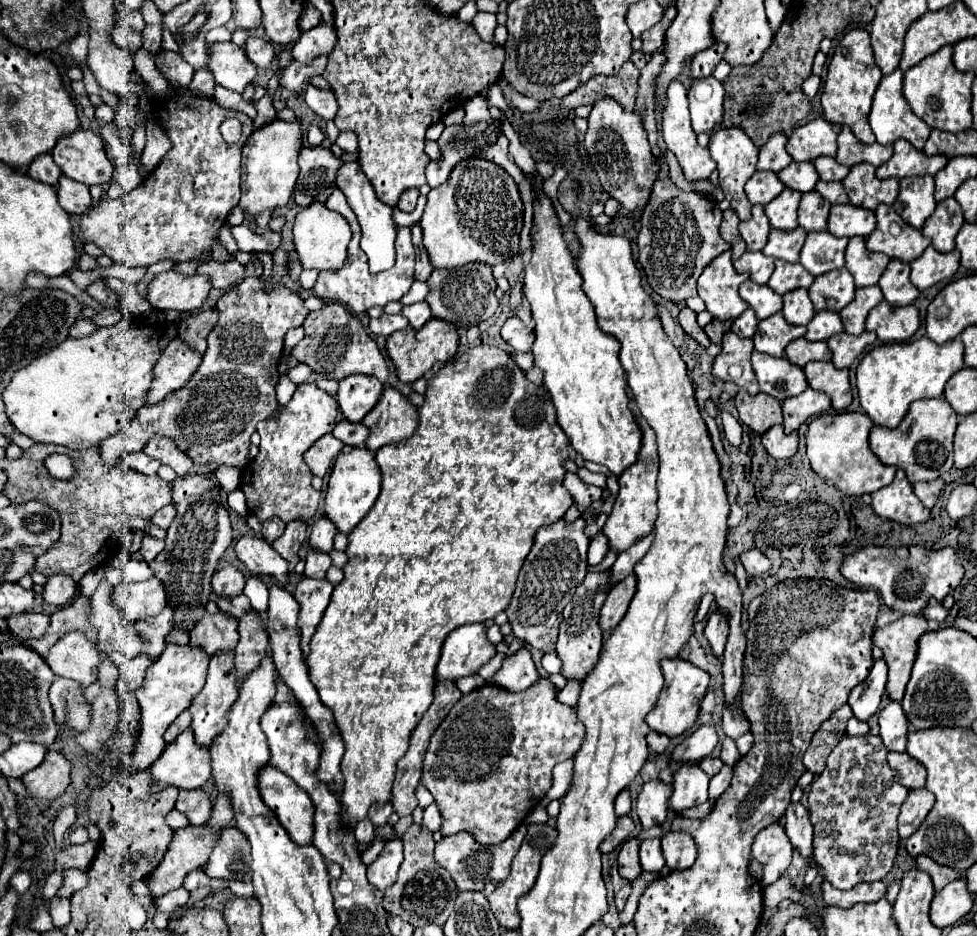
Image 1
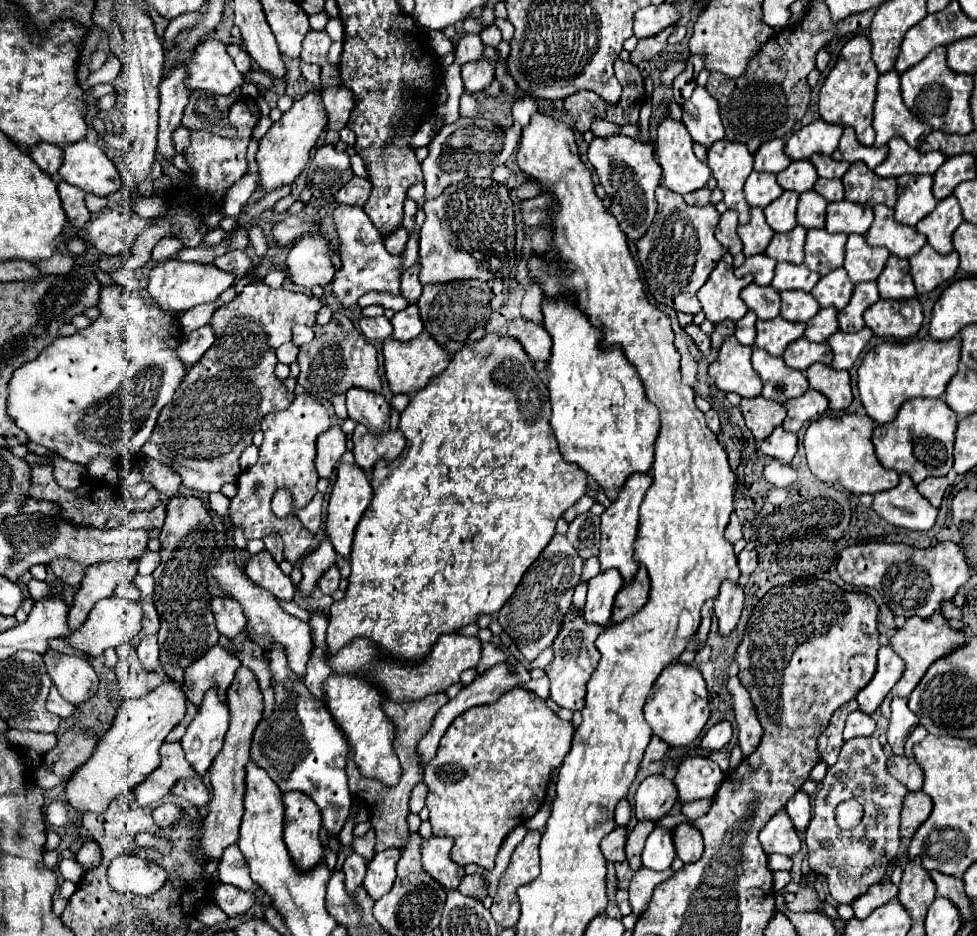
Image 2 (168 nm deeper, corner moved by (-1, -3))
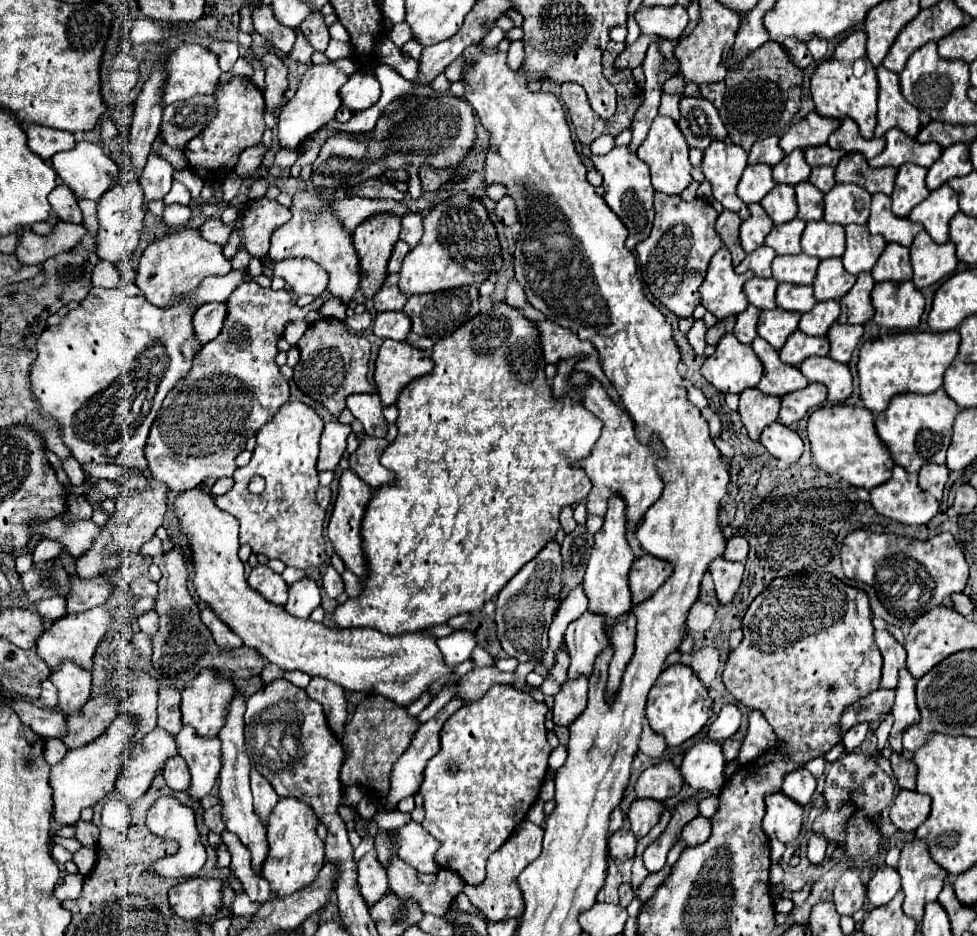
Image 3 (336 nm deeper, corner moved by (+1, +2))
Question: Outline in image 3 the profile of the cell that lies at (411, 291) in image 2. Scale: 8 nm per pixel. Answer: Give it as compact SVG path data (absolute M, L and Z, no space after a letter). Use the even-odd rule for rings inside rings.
M388 275L382 289L374 295L374 311L382 313L382 311L402 311L404 303L406 303L406 295L402 295L402 291L398 291L398 279L400 275Z

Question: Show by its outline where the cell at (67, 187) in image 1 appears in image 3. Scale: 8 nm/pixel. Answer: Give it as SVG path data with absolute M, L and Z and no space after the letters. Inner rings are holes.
M58 185L48 195L48 201L50 201L50 205L56 211L56 215L58 215L60 221L82 223L82 211L78 207L78 199L76 199L76 195L66 185Z

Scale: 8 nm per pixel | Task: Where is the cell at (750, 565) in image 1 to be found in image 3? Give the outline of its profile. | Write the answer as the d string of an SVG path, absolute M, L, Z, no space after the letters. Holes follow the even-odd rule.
M730 537L726 541L726 551L724 551L724 557L726 559L732 559L732 561L740 561L744 563L746 561L746 555L748 555L748 541L744 537Z

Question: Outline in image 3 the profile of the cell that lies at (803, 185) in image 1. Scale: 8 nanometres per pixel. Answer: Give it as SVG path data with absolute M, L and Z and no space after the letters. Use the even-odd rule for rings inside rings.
M792 151L790 155L786 155L778 165L772 167L772 175L776 183L788 183L788 185L798 185L802 181L808 179L812 167L806 163L804 153Z

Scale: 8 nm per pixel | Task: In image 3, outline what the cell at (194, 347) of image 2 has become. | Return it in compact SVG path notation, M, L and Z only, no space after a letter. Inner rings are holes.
M206 303L194 315L194 331L202 343L212 341L224 327L228 315L226 303Z

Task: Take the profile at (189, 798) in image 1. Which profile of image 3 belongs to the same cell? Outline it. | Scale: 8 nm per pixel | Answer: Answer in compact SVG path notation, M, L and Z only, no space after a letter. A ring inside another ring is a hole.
M174 755L166 761L166 767L164 767L164 779L168 783L170 789L176 789L176 791L184 791L184 787L188 787L190 783L190 773L188 773L188 767L186 767L186 761L180 757L180 755Z

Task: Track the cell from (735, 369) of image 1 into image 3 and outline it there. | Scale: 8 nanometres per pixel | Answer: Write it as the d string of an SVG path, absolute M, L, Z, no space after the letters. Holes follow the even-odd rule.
M724 335L716 345L716 351L706 357L702 365L702 375L708 383L712 383L722 393L742 393L748 387L756 387L762 377L762 363L754 353L752 345L740 343L734 335Z

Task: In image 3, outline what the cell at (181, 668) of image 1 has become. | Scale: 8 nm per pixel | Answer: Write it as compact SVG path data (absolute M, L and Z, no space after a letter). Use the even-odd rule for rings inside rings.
M118 717L98 739L94 739L92 743L88 743L84 747L70 749L60 763L50 767L50 785L54 789L54 821L58 825L76 825L80 819L78 815L84 807L96 805L102 797L106 797L108 793L114 791L114 779L118 777L118 771L122 767L122 753L130 745L132 735L134 735L134 721L130 717Z

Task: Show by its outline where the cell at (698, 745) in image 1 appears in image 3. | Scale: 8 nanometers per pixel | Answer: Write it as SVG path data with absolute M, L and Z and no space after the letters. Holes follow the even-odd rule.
M728 703L722 707L720 715L716 717L716 721L710 725L710 731L708 731L708 739L716 741L716 743L724 743L726 739L730 739L738 727L742 723L742 713L736 705Z

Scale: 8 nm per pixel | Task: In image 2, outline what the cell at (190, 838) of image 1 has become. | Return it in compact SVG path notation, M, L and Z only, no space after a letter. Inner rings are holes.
M240 666L236 672L234 682L230 684L228 692L228 706L230 706L230 730L226 732L226 740L224 746L220 750L220 754L214 758L212 766L210 766L210 784L212 784L212 800L208 804L208 816L204 818L202 826L200 826L200 852L204 852L208 856L208 860L220 858L222 850L230 844L234 844L238 840L238 828L244 816L244 808L242 808L242 798L244 798L244 764L250 758L250 740L252 734L258 726L258 722L262 720L262 692L258 688L258 680L254 676L254 672L246 666Z

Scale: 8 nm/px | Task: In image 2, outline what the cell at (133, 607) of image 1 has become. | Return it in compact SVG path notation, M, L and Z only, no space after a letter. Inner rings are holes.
M110 596L110 598L104 598L100 602L96 602L96 608L92 608L84 628L78 628L76 632L72 632L68 636L68 642L78 648L80 652L88 654L88 656L102 656L102 652L110 646L120 646L124 642L128 642L130 638L138 636L140 630L142 630L142 620L144 620L144 610L140 606L140 600L126 600L126 598L120 598L120 596Z

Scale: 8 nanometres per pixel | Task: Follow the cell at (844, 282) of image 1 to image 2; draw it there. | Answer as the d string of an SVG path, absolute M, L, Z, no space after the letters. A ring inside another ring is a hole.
M838 268L838 270L822 276L810 294L816 298L820 308L834 306L836 310L842 310L848 304L852 290L854 290L854 284L850 282L846 270Z

